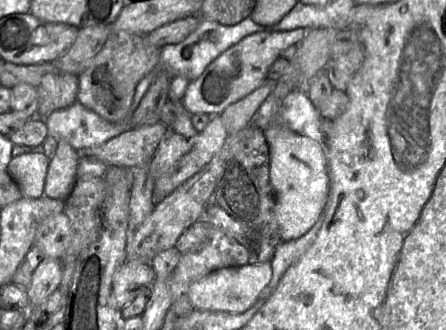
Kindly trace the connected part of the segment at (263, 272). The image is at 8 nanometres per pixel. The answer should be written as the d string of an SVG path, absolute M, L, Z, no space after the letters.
M271 262L220 268L194 282L189 288L189 299L194 309L242 313L255 304L271 278Z

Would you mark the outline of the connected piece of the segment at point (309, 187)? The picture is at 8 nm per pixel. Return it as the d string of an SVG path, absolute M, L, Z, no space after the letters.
M278 118L264 133L270 150L270 180L280 236L283 241L295 240L310 230L319 218L327 188L324 154L317 142L294 132Z

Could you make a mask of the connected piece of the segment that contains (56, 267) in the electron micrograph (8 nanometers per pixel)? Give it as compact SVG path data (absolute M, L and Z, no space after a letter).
M45 257L34 270L27 288L29 306L43 304L59 287L62 279L61 260Z

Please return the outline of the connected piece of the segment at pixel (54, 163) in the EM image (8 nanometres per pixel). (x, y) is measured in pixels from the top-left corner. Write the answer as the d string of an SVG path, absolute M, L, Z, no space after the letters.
M60 140L54 156L50 159L46 175L44 196L64 201L77 180L80 153L67 142Z

